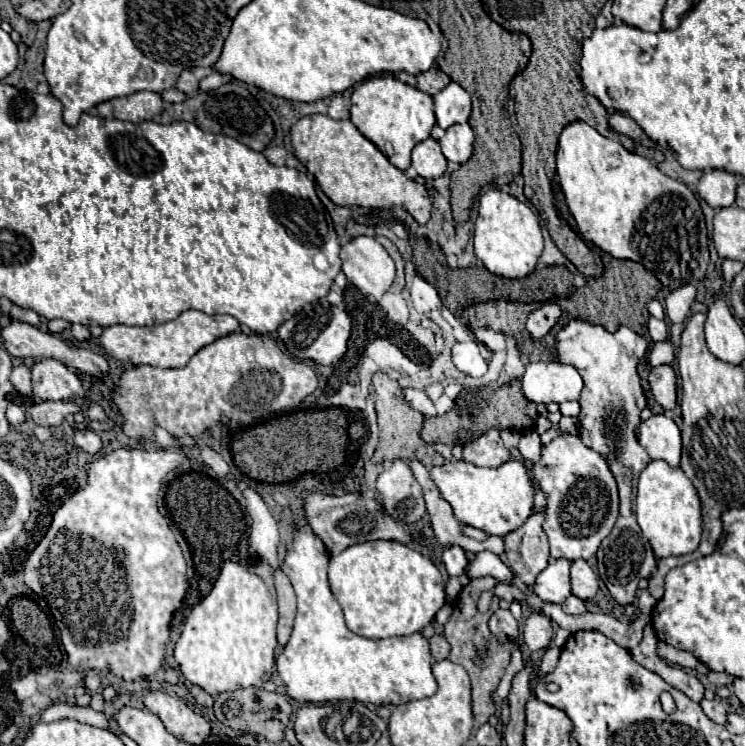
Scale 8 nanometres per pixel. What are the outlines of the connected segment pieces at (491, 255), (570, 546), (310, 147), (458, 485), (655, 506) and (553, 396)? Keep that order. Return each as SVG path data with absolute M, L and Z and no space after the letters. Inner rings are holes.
M489 189L481 195L473 243L475 243L475 257L491 273L509 279L529 275L535 269L543 251L543 235L535 213L525 203L499 189Z
M561 433L549 445L543 445L539 461L531 465L531 473L535 485L547 497L543 531L547 533L551 557L565 557L569 561L591 559L619 515L617 483L607 467L607 461L583 445L577 435Z
M327 115L301 117L289 131L295 157L303 163L313 182L335 205L359 207L405 207L421 225L429 221L431 197L425 185L407 179L351 121L335 121Z
M447 461L441 467L431 467L429 475L441 497L453 507L455 519L461 525L471 525L487 535L503 537L519 529L531 513L535 487L525 465L519 461L507 461L497 469L475 467L465 461Z
M651 461L641 477L635 499L635 515L643 535L649 539L655 557L687 555L699 547L701 541L701 503L697 489L687 479L681 467L669 467L665 461Z
M557 361L529 363L521 383L525 397L533 403L575 401L583 389L577 369Z

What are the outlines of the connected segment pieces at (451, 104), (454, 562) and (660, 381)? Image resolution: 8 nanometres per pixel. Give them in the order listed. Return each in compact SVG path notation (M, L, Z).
M451 81L443 91L433 95L433 103L437 125L441 129L447 129L457 123L467 123L471 113L471 97L461 85Z
M449 545L443 549L443 563L449 575L461 575L469 563L467 551L459 545Z
M661 365L657 369L653 367L649 371L649 385L655 401L663 409L673 409L677 405L677 379L671 365Z

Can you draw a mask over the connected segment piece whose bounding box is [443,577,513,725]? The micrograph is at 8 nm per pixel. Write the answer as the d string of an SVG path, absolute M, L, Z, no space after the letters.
M481 577L481 579L471 579L467 587L463 587L463 591L459 593L455 605L453 605L453 613L449 617L449 621L445 623L445 639L451 645L451 653L449 659L453 663L459 663L467 669L469 679L471 679L471 693L473 693L473 717L479 725L487 723L487 719L495 713L495 703L491 699L491 693L497 689L501 675L505 671L505 667L509 665L509 657L513 651L513 643L497 643L493 639L493 635L489 633L487 621L491 617L491 613L499 607L499 597L493 597L491 609L487 613L479 613L477 611L477 599L483 591L491 591L497 585L497 579L493 577Z

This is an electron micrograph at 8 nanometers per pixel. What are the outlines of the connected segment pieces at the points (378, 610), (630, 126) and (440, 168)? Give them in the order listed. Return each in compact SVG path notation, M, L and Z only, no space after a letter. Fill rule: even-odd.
M367 541L347 547L343 553L331 557L329 563L329 585L335 601L345 613L347 627L369 639L385 639L395 635L411 635L429 625L435 613L445 605L445 583L439 569L429 557L421 555L417 549L403 545L399 541Z
M613 111L613 113L609 115L609 125L611 125L617 133L627 135L627 137L631 137L631 139L639 139L639 137L643 135L641 127L639 127L631 117L627 117L625 113L619 113L619 111Z
M425 139L413 149L413 163L411 167L423 179L437 179L447 169L447 159L441 153L441 147L435 139Z

